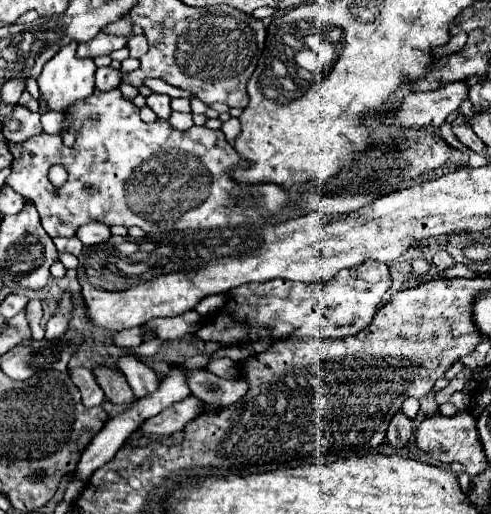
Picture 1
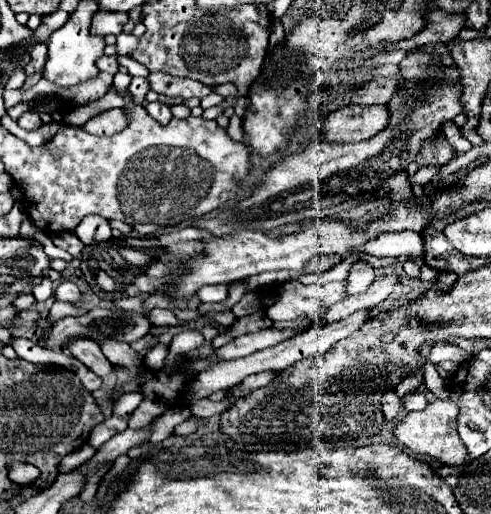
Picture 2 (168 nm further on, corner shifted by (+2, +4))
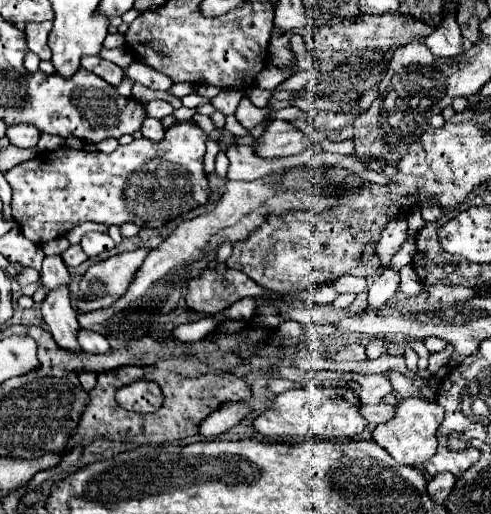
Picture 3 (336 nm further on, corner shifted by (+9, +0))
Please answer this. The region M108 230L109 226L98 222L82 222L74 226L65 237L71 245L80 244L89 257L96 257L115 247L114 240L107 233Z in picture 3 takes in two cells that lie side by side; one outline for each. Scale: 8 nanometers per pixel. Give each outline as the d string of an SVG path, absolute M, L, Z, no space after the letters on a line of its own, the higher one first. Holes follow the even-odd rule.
M82 222L82 224L79 224L78 226L74 226L68 234L66 234L66 238L68 238L68 242L70 242L71 245L80 244L81 239L85 234L88 232L102 232L103 234L107 234L107 231L109 230L109 226L106 226L104 224L95 223L95 222Z
M88 232L83 236L80 247L89 257L96 257L106 250L112 250L115 247L114 240L107 234L102 232Z

